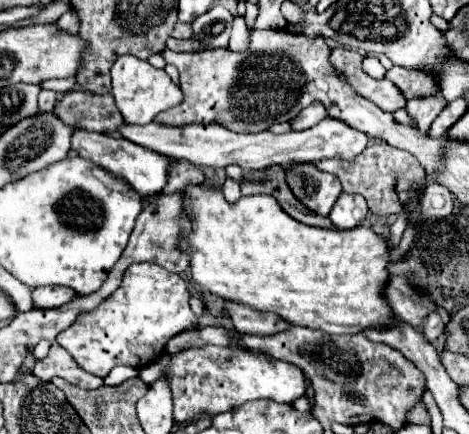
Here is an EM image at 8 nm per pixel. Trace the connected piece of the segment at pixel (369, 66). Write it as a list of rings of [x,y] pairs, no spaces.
[[[364,58],[362,68],[364,68],[364,72],[368,72],[372,78],[384,78],[384,74],[386,74],[386,70],[384,70],[384,66],[380,64],[378,58]]]

